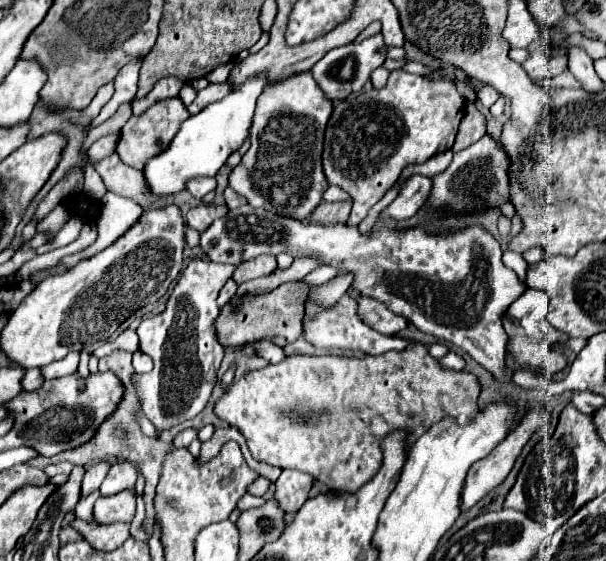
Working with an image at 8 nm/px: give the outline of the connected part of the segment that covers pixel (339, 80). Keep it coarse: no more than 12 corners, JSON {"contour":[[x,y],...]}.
{"contour":[[381,34],[331,50],[311,68],[327,98],[359,92],[387,60]]}

